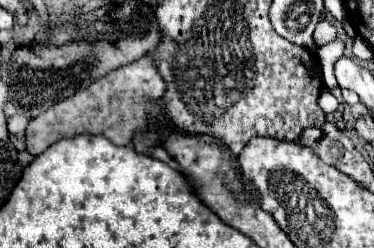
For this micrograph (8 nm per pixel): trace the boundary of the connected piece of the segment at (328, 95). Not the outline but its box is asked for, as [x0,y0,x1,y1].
[319,91,339,113]

